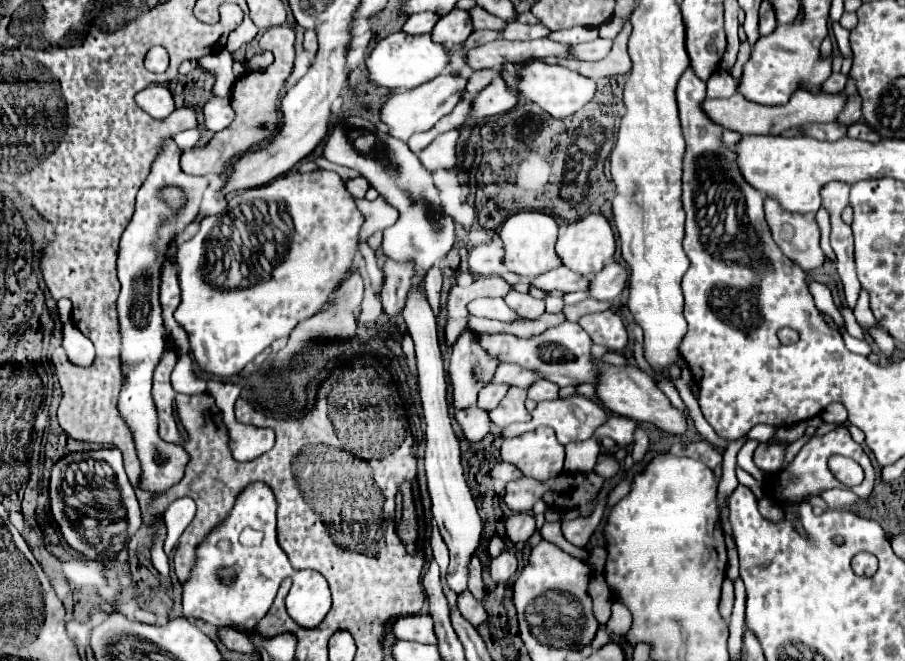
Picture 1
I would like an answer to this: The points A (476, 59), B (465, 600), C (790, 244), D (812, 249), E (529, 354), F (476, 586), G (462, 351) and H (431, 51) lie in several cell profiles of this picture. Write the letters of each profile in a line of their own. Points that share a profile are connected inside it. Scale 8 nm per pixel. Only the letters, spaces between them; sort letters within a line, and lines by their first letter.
A
B
C D
E
F
G
H

